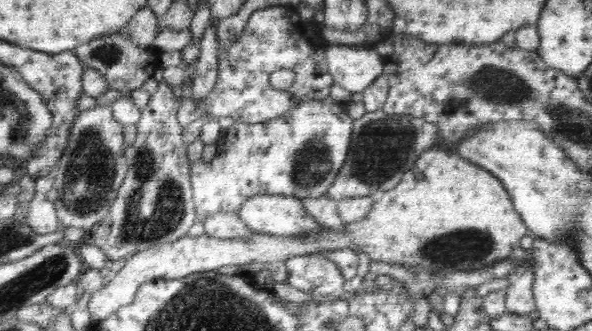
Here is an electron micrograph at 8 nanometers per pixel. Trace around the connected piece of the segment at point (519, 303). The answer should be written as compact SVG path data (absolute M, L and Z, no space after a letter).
M529 270L516 275L506 288L506 313L515 315L529 315L536 310L533 296L534 276Z

